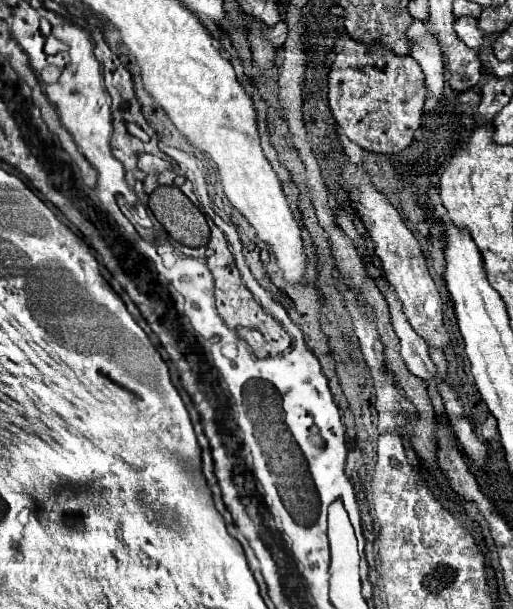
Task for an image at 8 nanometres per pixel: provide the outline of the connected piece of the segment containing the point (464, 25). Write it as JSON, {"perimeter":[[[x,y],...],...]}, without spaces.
{"perimeter":[[[459,17],[455,21],[455,33],[471,49],[479,49],[483,43],[483,31],[479,31],[477,19],[473,17]]]}

